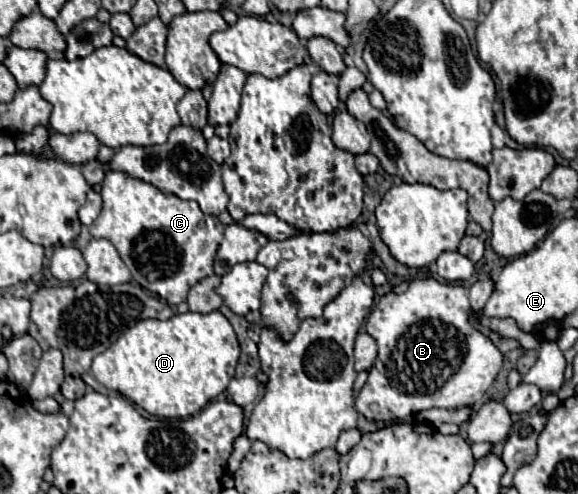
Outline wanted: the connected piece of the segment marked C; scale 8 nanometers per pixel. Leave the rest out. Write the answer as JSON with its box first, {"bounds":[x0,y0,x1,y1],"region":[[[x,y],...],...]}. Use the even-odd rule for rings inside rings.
{"bounds":[89,170,225,306],"region":[[[109,170],[105,174],[101,196],[103,210],[93,226],[89,226],[89,232],[93,238],[107,238],[113,242],[139,286],[167,304],[177,306],[187,300],[189,288],[213,274],[225,226],[217,216],[203,214],[197,202],[187,202],[175,194],[161,192],[153,184],[131,178],[119,170]]]}

